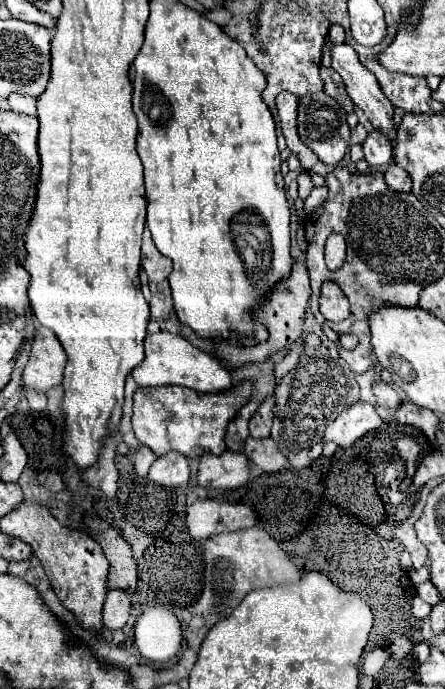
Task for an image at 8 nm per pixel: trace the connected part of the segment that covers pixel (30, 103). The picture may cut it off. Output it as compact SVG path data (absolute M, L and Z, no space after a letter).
M11 94L11 98L9 98L9 106L11 106L13 112L29 114L29 116L37 116L37 106L35 106L35 100L33 100L31 96Z

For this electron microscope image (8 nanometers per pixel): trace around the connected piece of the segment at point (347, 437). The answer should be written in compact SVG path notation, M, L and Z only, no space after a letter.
M357 402L349 406L347 410L339 412L339 416L327 424L323 442L333 442L341 448L353 446L359 438L363 438L367 432L379 428L383 420L377 416L373 404L369 402Z

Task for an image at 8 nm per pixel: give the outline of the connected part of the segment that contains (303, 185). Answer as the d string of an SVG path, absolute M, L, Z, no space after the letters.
M301 170L297 176L297 184L299 184L299 198L307 198L309 192L313 190L313 182L311 182L311 174L307 170Z

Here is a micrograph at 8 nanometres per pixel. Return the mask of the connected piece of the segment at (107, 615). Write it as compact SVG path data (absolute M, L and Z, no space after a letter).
M109 590L103 604L103 624L109 630L121 630L129 618L129 596L119 590Z

